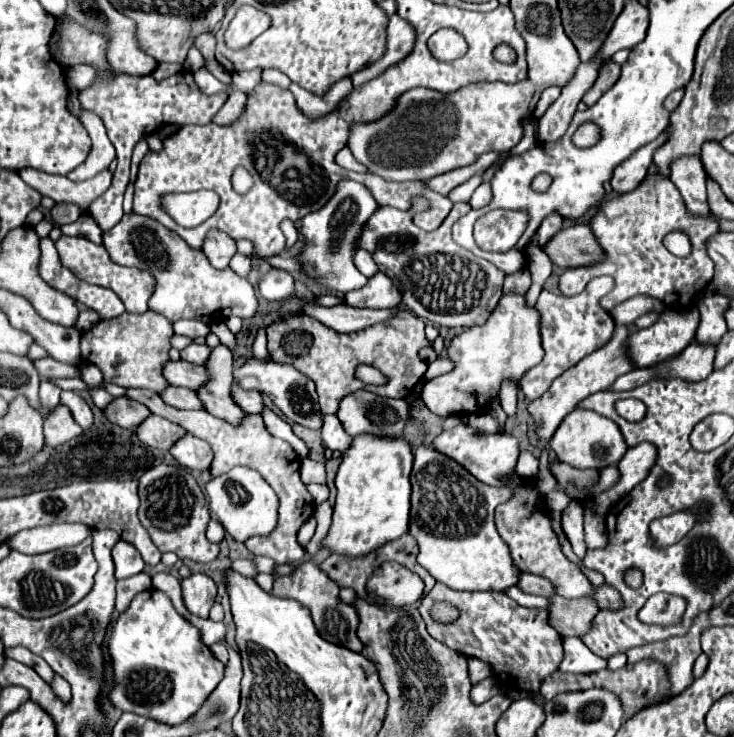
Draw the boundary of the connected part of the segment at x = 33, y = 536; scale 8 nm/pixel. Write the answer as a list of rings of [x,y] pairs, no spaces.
[[[49,524],[11,536],[7,540],[7,546],[23,554],[43,554],[59,548],[77,546],[87,536],[91,536],[91,528],[85,524]]]

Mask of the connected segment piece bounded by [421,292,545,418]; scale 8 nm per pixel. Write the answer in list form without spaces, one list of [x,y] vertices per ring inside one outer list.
[[[503,294],[485,326],[467,328],[449,342],[447,354],[455,366],[451,372],[425,382],[421,394],[425,406],[433,414],[445,418],[463,412],[463,394],[471,394],[477,406],[487,408],[493,400],[499,400],[503,380],[511,380],[517,388],[521,388],[521,378],[527,370],[537,366],[545,354],[541,348],[539,324],[541,314],[537,308],[527,306],[525,294]]]

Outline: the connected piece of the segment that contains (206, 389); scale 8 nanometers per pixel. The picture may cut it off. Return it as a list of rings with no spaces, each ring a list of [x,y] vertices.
[[[221,344],[213,348],[211,356],[205,362],[207,370],[207,382],[197,390],[199,400],[203,402],[203,408],[211,412],[217,418],[223,418],[231,424],[241,422],[243,414],[235,402],[231,402],[229,388],[233,382],[233,356],[231,352]]]

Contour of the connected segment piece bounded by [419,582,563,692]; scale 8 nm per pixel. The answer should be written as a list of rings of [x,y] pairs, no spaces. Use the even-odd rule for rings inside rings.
[[[437,582],[437,586],[421,600],[419,612],[433,638],[465,656],[491,664],[495,676],[507,690],[537,692],[541,680],[547,674],[553,674],[563,658],[563,640],[549,624],[547,610],[523,608],[503,592],[459,592]],[[437,600],[453,602],[461,610],[459,620],[449,626],[437,624],[429,614]]]

